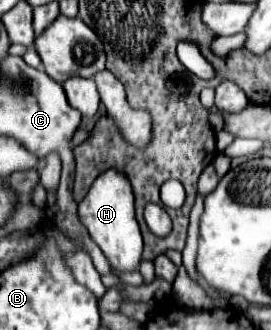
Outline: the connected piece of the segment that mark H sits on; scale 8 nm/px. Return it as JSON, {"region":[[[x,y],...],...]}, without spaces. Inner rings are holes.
{"region":[[[119,170],[103,172],[87,192],[87,196],[79,202],[81,222],[87,226],[91,238],[107,256],[109,264],[119,272],[137,270],[143,252],[143,240],[139,222],[135,218],[135,196],[131,190],[131,182]]]}

